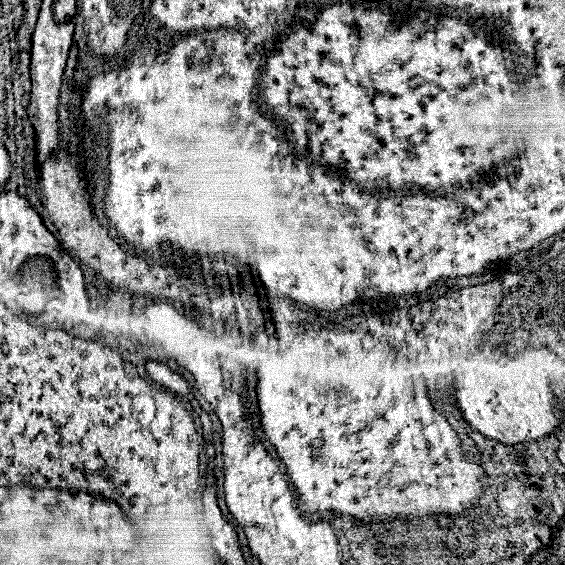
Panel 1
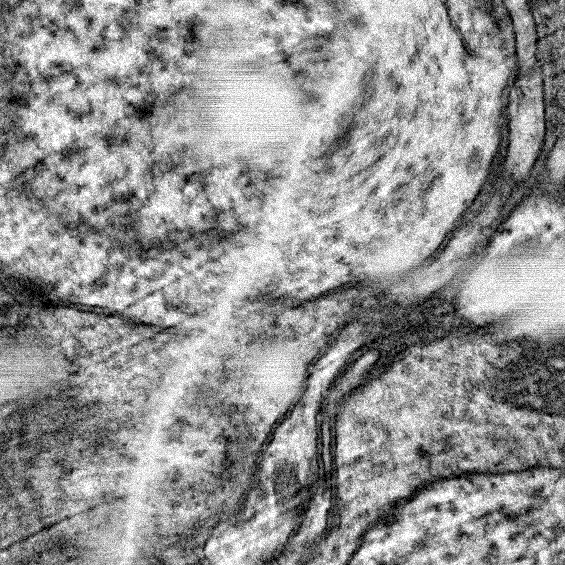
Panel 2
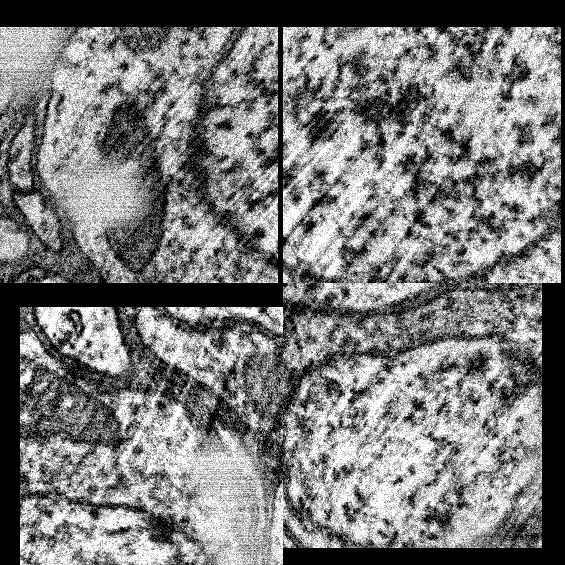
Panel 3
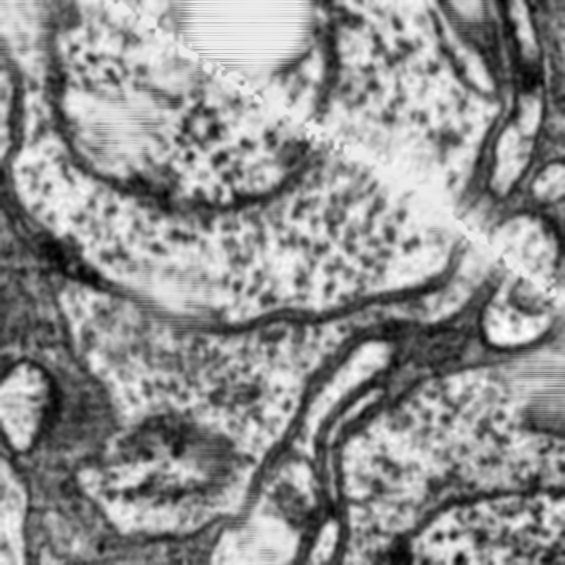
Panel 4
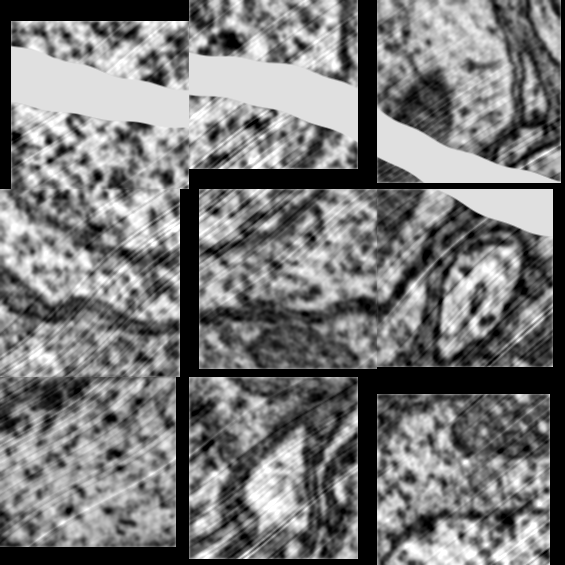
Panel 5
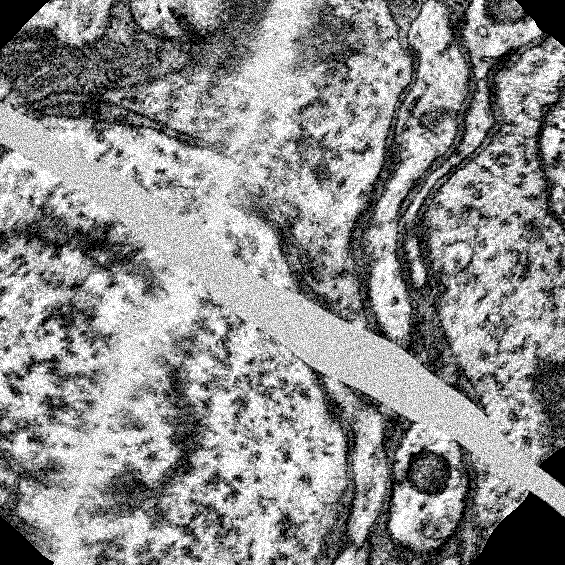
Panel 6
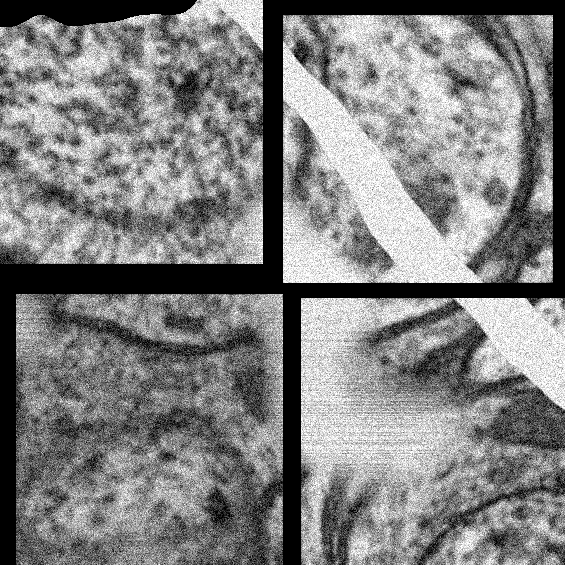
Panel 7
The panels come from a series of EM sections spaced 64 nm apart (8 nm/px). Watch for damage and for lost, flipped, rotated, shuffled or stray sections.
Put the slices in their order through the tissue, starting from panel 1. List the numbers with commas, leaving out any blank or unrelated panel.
1, 6, 4, 2, 7, 5, 3

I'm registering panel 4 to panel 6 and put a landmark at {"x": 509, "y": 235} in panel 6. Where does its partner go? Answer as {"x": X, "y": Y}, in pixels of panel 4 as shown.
{"x": 426, "y": 462}

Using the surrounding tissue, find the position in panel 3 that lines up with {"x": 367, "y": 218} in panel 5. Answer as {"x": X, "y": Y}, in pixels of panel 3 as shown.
{"x": 177, "y": 243}

